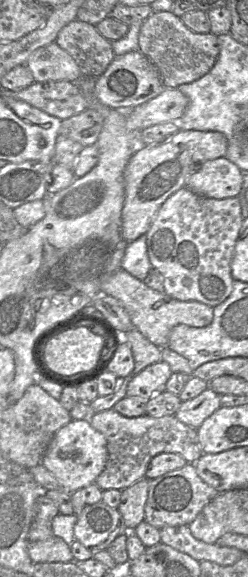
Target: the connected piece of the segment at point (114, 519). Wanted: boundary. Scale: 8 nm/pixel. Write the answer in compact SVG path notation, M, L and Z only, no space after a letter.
M102 501L85 507L77 515L74 526L75 540L93 554L107 550L122 533L128 533L122 515L117 508L111 508Z

